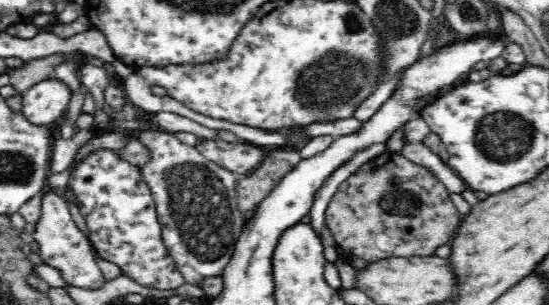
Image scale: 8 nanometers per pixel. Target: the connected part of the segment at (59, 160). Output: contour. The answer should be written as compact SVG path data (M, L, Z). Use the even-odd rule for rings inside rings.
M91 130L74 134L71 140L55 138L52 143L49 159L49 174L60 174L74 162L75 155L81 146L93 137Z

